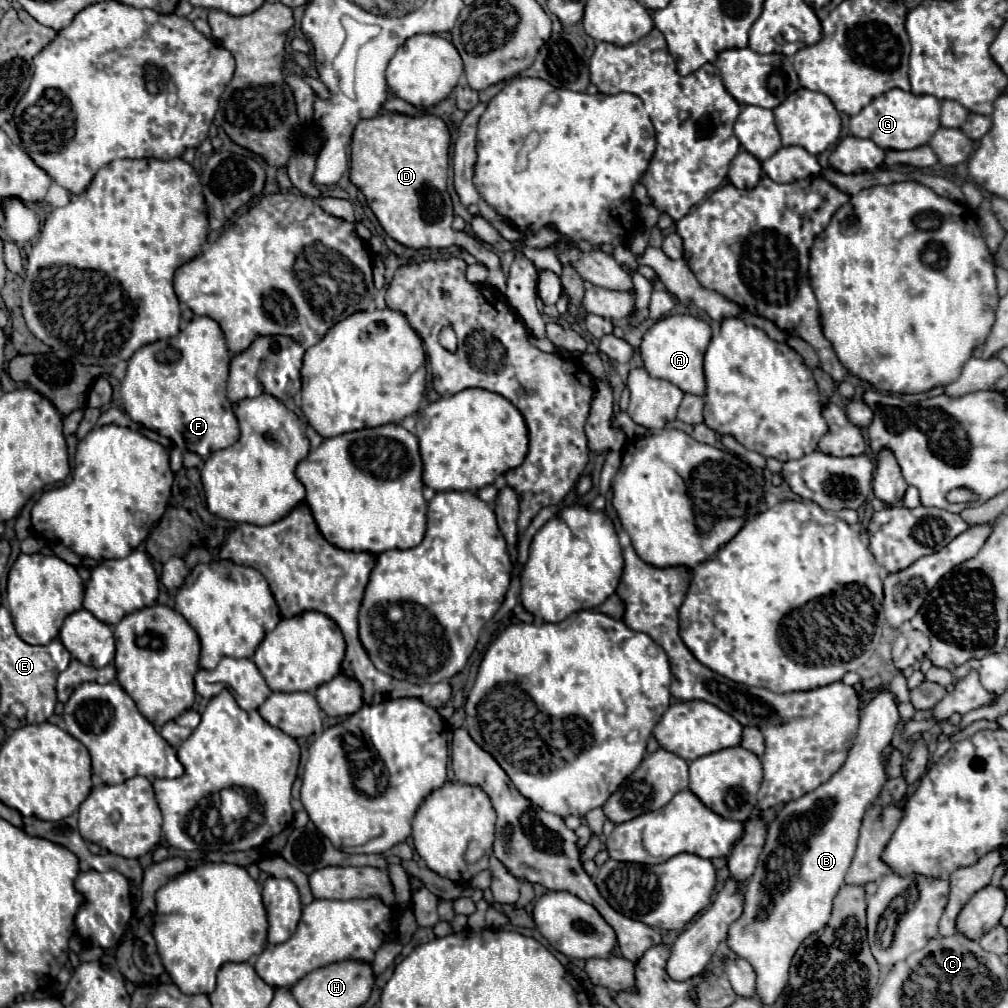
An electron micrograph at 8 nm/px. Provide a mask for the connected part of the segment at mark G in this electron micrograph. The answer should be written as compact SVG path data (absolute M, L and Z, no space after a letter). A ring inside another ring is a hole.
M893 88L887 94L873 98L859 114L855 114L849 122L849 130L853 136L869 138L885 150L913 150L933 138L933 132L941 126L939 112L941 104L935 96L915 96Z

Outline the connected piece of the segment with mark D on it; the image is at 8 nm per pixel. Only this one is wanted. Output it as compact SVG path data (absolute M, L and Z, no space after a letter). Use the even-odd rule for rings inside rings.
M383 112L375 118L361 120L355 126L353 140L351 140L351 182L357 184L357 188L365 194L379 224L393 240L397 240L403 246L415 248L415 250L461 246L489 268L489 278L485 284L503 294L505 276L499 270L499 256L495 252L491 252L489 248L485 248L479 238L473 238L451 226L455 212L453 212L451 196L447 192L449 144L451 144L451 140L449 140L449 130L447 130L445 122L431 114L407 116L407 114L397 114L397 112Z

